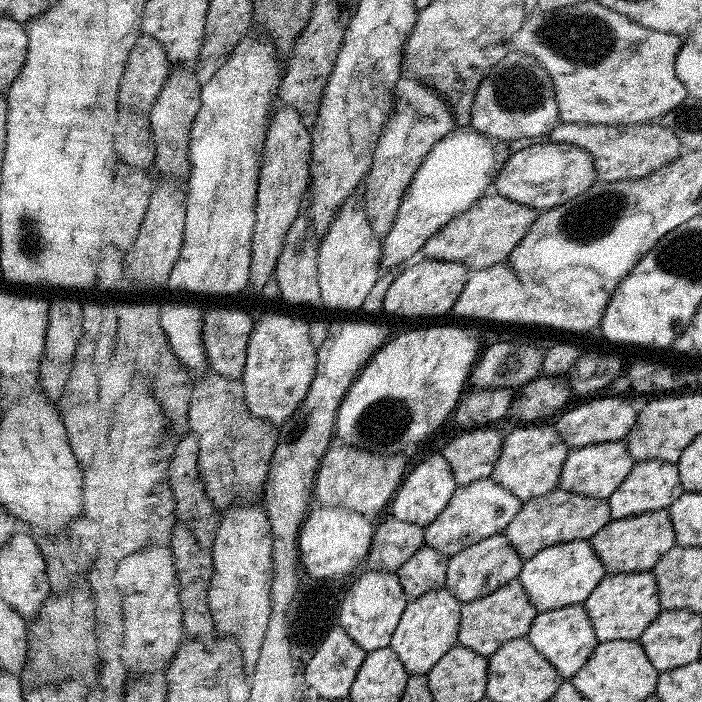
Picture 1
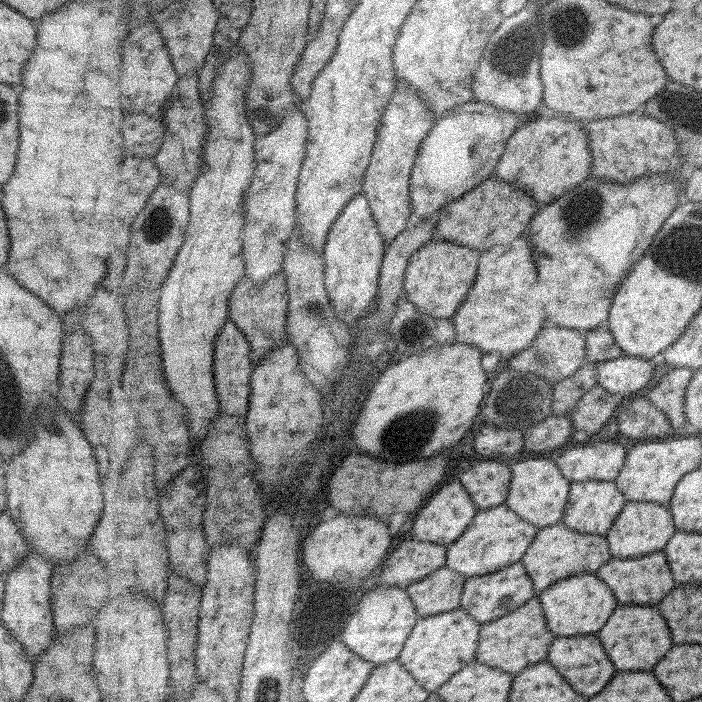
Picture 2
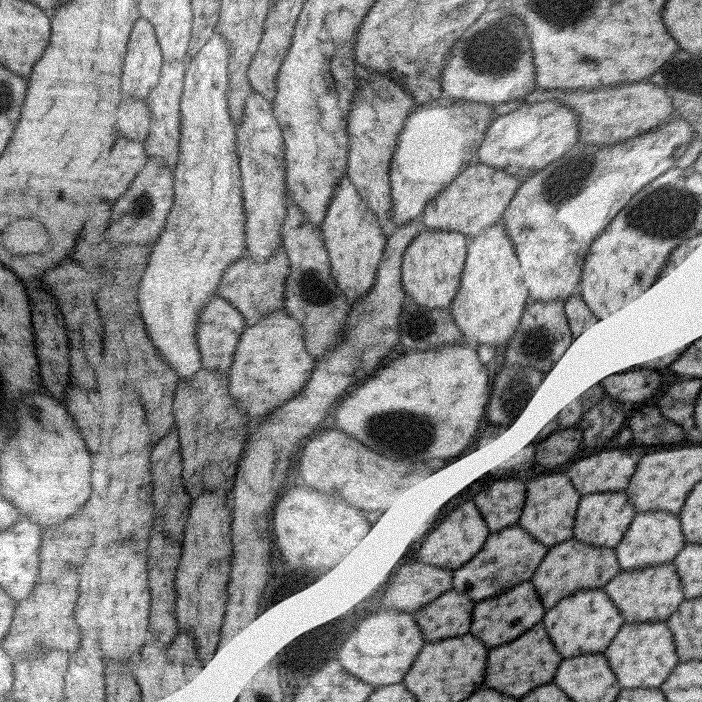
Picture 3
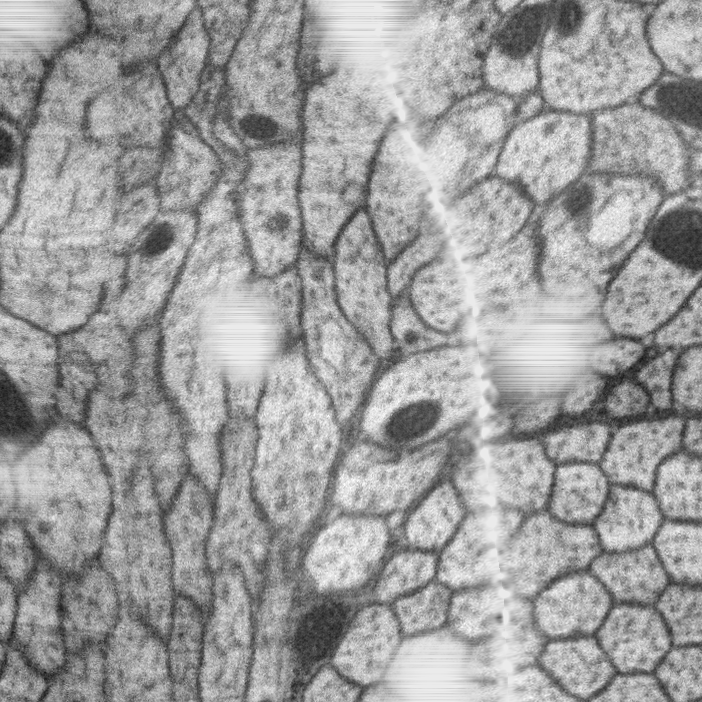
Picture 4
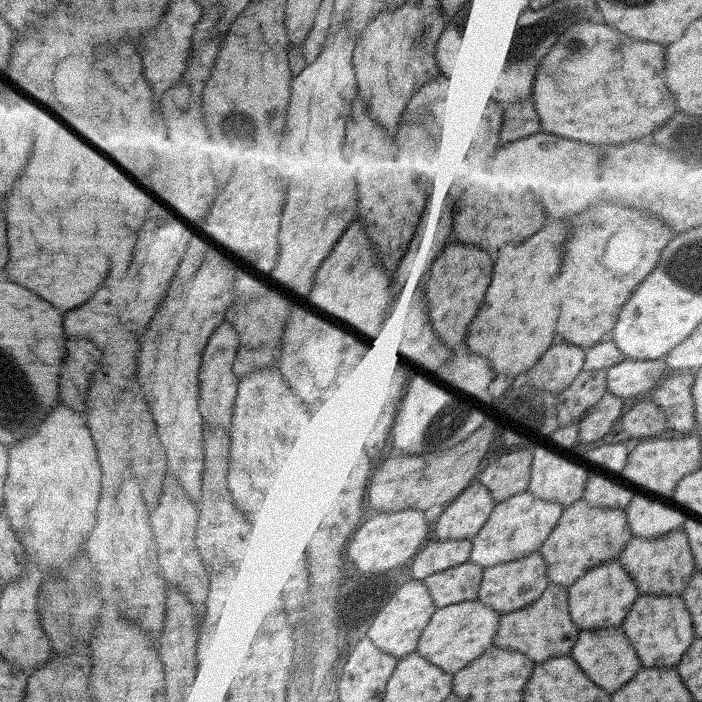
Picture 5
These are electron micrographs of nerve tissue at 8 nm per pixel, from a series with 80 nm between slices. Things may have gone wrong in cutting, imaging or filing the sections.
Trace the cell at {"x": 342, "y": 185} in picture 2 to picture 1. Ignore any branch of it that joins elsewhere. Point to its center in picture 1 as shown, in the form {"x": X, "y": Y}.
{"x": 357, "y": 102}

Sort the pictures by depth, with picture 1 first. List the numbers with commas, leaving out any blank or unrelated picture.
1, 3, 2, 4, 5

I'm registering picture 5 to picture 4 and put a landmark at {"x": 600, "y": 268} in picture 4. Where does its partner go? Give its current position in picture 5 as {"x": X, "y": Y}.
{"x": 610, "y": 291}

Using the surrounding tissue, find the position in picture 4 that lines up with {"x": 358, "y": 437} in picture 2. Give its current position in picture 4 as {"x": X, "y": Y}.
{"x": 361, "y": 431}

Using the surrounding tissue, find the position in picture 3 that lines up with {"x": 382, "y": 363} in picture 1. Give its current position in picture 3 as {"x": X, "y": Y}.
{"x": 395, "y": 379}

